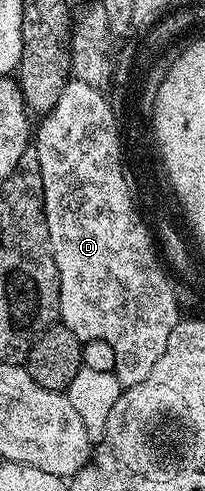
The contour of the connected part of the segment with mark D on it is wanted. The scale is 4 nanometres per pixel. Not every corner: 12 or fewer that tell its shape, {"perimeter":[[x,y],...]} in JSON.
{"perimeter":[[104,90],[34,130],[59,321],[146,380],[174,300]]}

